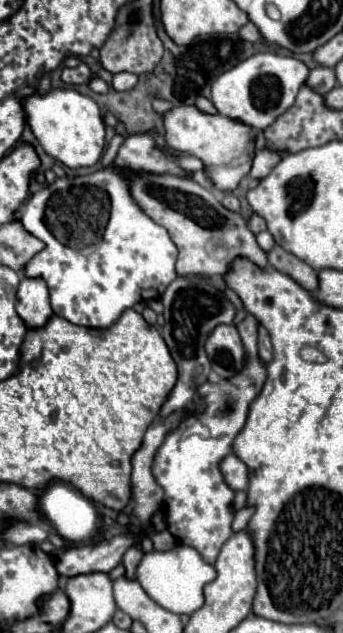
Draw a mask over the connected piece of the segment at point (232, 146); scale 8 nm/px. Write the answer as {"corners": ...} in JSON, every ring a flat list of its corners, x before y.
{"corners":[[179,105,163,115,165,143,167,147,179,151,179,155,199,157,205,165,205,175,217,191,235,191,251,171,255,157,255,137,257,129,245,125,237,119,225,115,209,115,195,105]]}

